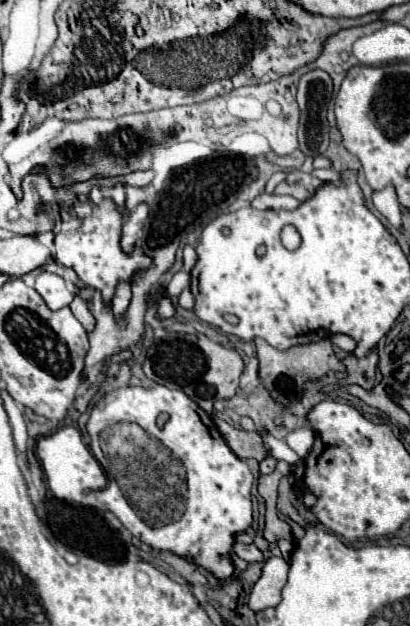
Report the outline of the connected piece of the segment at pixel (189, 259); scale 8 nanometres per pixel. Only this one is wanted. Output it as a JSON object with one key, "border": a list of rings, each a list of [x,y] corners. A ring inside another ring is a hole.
{"border":[[[185,245],[185,249],[183,249],[183,271],[191,273],[191,269],[193,269],[195,263],[197,263],[195,247],[193,245]]]}

